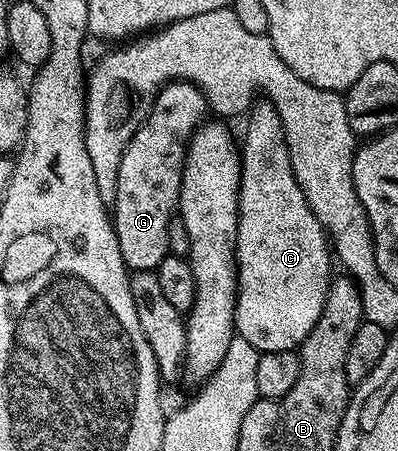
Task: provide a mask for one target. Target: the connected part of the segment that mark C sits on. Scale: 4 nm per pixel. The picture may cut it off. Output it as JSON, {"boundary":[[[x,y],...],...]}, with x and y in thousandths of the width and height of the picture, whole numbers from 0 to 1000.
{"boundary":[[[676,222],[641,224],[623,246],[618,266],[618,317],[611,313],[603,324],[608,406],[598,428],[598,663],[588,694],[588,727],[595,747],[623,754],[623,763],[633,763],[656,783],[714,780],[716,776],[746,778],[756,769],[759,756],[774,745],[774,736],[784,736],[784,727],[794,727],[794,710],[804,710],[804,701],[814,692],[814,665],[824,656],[824,639],[834,623],[834,605],[829,608],[834,548],[819,512],[812,510],[804,488],[794,488],[794,479],[744,399],[739,357],[729,350],[724,319],[719,317],[719,286],[709,282],[709,268],[688,233]]]}

